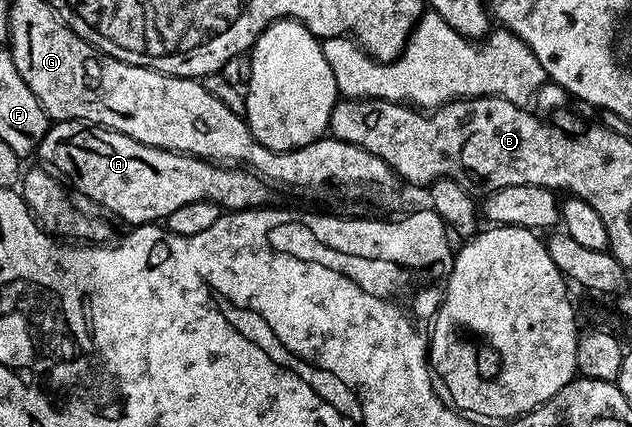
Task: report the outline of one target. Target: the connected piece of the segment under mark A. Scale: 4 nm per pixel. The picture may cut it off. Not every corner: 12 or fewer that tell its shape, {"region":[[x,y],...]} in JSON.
{"region":[[55,122],[37,154],[131,228],[269,202],[250,169]]}

